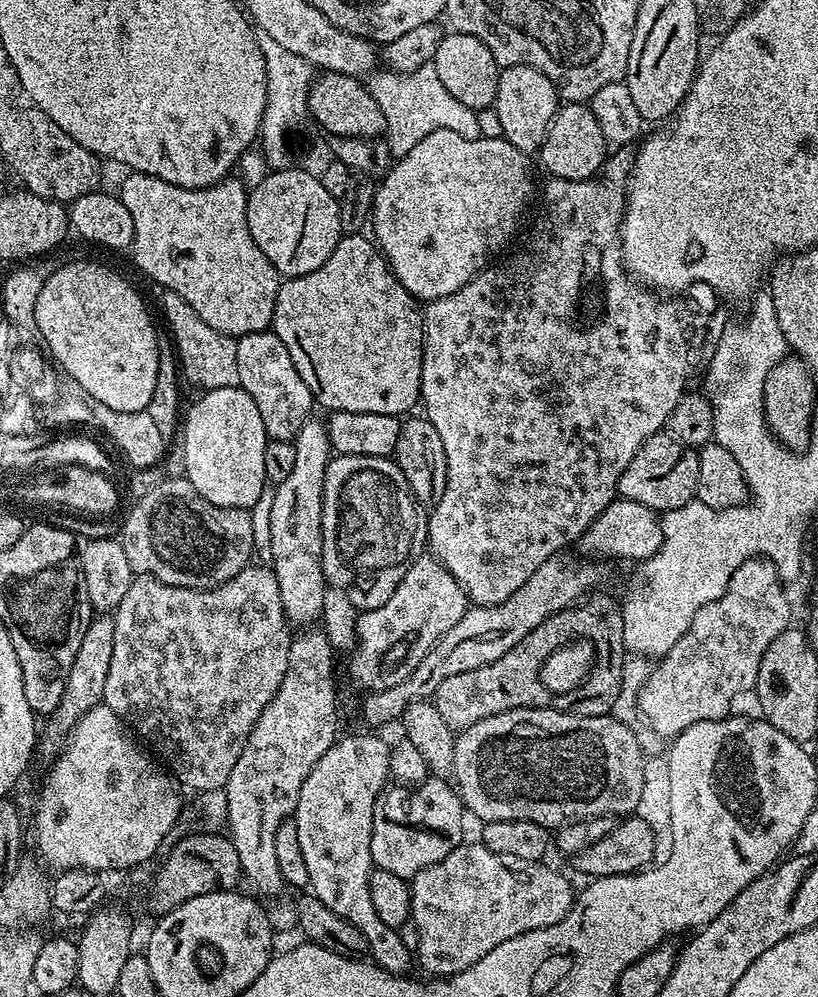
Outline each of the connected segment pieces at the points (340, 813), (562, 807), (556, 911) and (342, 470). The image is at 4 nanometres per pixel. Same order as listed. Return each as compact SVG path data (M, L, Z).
M341 735L335 744L318 758L314 770L306 774L306 782L302 782L302 794L298 794L298 806L294 813L294 823L298 834L298 843L302 849L302 855L306 862L306 874L308 875L308 888L311 895L322 902L334 914L346 918L358 930L362 930L362 938L368 943L367 955L371 963L379 968L385 968L387 972L397 974L407 973L408 963L413 963L413 953L404 945L399 931L378 918L377 911L370 900L370 878L374 865L370 854L370 834L374 822L374 806L381 792L385 791L389 783L388 753L389 741L379 740L376 736L344 736Z
M515 708L502 714L494 714L490 718L482 718L474 722L466 731L455 737L453 768L454 787L464 801L465 809L472 812L480 822L489 820L529 820L538 822L538 826L549 830L559 829L565 824L590 820L593 818L624 818L637 811L640 799L644 796L644 752L640 749L640 740L632 733L629 725L618 722L616 717L606 716L576 716L572 712L561 712L559 708Z
M465 842L460 844L454 850L450 850L450 854L446 854L446 858L442 858L442 862L434 862L434 866L426 866L426 870L422 870L418 875L412 877L411 885L411 917L410 922L418 930L418 946L414 949L415 959L420 960L420 964L426 971L432 972L433 977L443 978L445 976L453 976L462 970L466 970L470 966L474 966L474 962L478 962L478 958L486 958L486 954L490 954L490 950L494 950L494 946L502 946L502 942L506 942L510 938L518 938L518 934L526 934L530 930L538 930L546 926L554 926L563 918L572 908L574 899L574 888L572 892L572 884L560 872L555 872L552 868L547 868L547 863L537 862L534 860L523 860L522 858L510 858L510 854L494 854L483 842Z
M333 455L324 475L322 498L322 570L331 587L342 590L357 610L382 606L395 587L402 582L406 570L416 561L418 550L426 544L426 528L422 523L422 508L416 503L410 486L397 466L387 456Z

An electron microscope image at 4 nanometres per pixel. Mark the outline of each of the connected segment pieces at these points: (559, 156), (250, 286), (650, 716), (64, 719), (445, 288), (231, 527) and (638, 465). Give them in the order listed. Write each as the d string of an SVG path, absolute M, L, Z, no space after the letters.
M584 102L561 103L538 153L547 175L567 180L590 180L599 173L596 172L599 168L601 171L605 167L609 156L609 142L602 134L602 126L598 126L598 118L594 118L591 107Z
M129 171L127 175L128 177L120 184L118 195L122 206L126 206L126 210L130 210L130 218L134 218L134 238L130 249L133 262L154 283L161 284L161 289L186 298L186 302L190 302L190 306L194 306L194 310L198 310L198 318L202 318L202 322L206 322L206 326L210 326L216 332L239 338L246 334L265 331L272 323L272 315L274 314L274 306L278 298L282 277L280 273L274 270L270 258L266 258L266 254L262 254L262 250L258 250L258 242L254 242L254 238L250 238L250 226L246 226L246 202L248 201L246 184L244 188L242 181L225 178L216 184L211 184L208 188L183 188L182 186L174 186L170 182L162 182L162 178L154 178L150 174Z
M757 558L738 566L730 578L728 591L722 594L722 598L702 606L702 610L694 614L686 634L682 634L682 638L678 638L678 642L674 642L674 646L659 657L657 664L660 665L649 671L646 682L640 687L638 712L642 720L658 735L674 738L699 720L722 720L729 715L740 691L751 693L755 689L758 666L762 666L766 646L770 646L770 642L793 623L792 608L784 592L787 592L785 585L780 583L778 570L771 560Z
M108 614L97 615L86 626L82 642L78 645L78 655L74 666L70 666L70 678L66 678L66 690L62 690L62 702L47 717L45 726L38 736L38 756L51 762L64 751L66 738L72 735L72 729L91 708L97 708L104 699L106 674L110 674L110 658L114 655L114 622Z
M434 130L434 134L426 134L410 154L399 157L384 173L375 185L370 228L376 231L375 243L398 282L417 301L446 298L446 294L462 290L466 282L509 247L507 244L520 224L520 215L532 196L532 164L528 160L531 160L529 153L510 146L503 138L481 136L479 140L471 140L454 134L454 130Z
M187 478L166 480L132 505L124 520L122 543L136 576L153 576L183 588L217 588L253 559L251 511L206 502Z
M667 431L655 432L647 442L630 458L630 466L618 478L616 491L630 502L642 502L642 506L657 514L678 510L678 506L693 503L698 482L698 458Z

